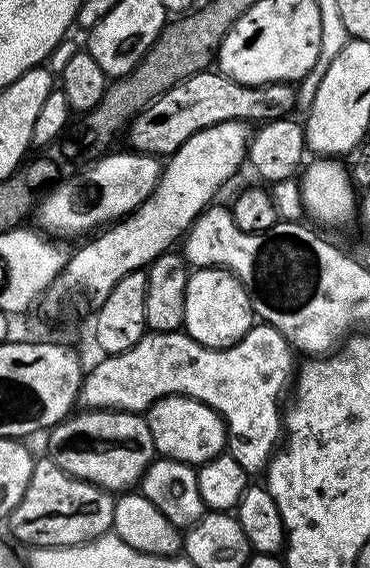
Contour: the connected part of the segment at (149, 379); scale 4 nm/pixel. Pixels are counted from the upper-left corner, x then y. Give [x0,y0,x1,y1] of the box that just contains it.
[79,323,294,475]

